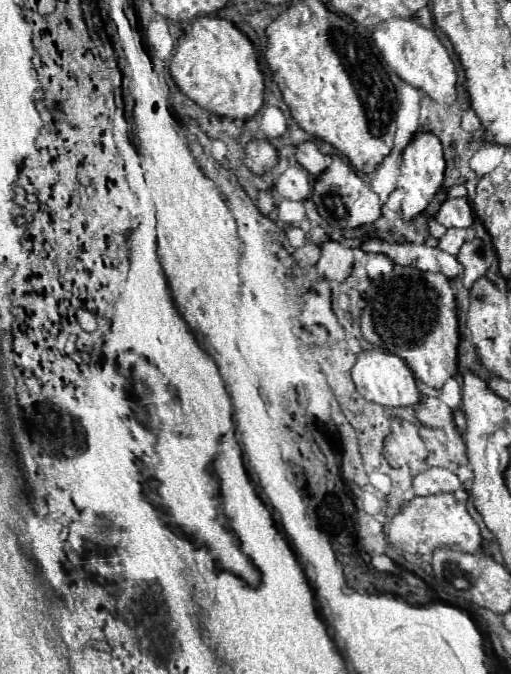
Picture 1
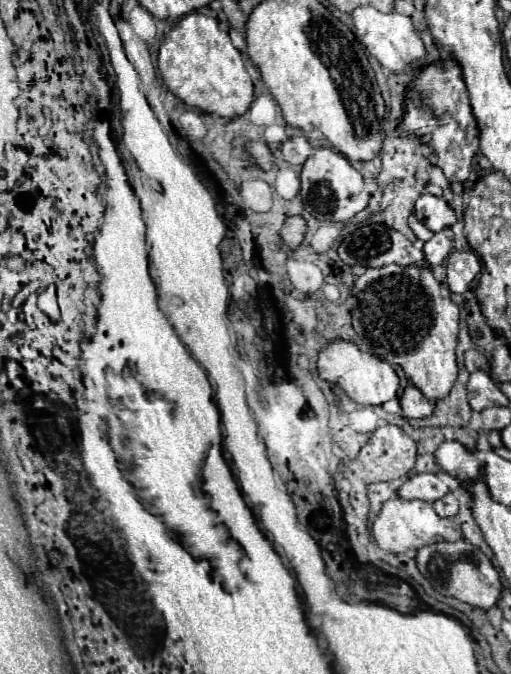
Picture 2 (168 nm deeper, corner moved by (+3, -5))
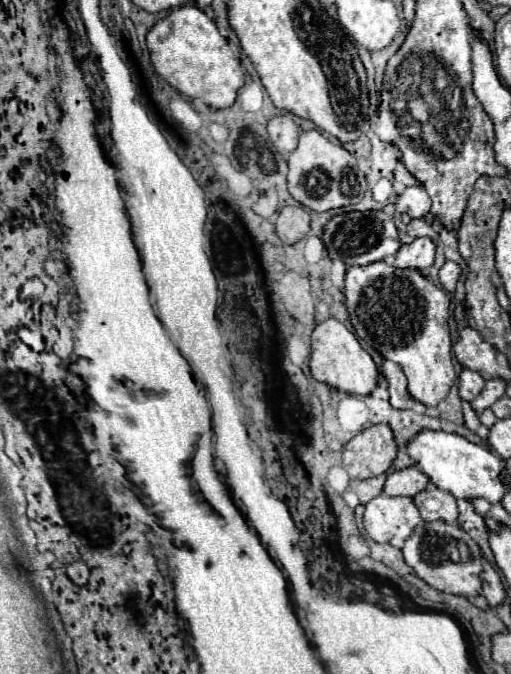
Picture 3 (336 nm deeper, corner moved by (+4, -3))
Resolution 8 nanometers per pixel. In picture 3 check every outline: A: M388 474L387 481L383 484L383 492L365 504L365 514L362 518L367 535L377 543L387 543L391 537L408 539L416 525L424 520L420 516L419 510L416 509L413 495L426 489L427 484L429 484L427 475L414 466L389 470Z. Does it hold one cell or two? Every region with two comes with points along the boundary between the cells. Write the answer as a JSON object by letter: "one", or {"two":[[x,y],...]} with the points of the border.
{"A":{"two":[[381,492],[385,492],[390,496],[410,496],[412,498]]}}

